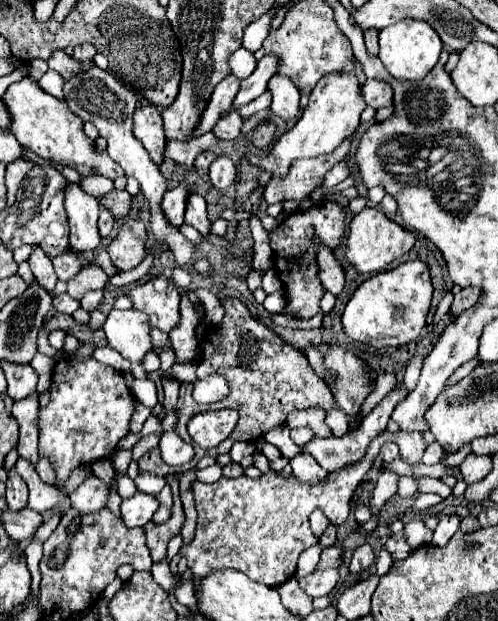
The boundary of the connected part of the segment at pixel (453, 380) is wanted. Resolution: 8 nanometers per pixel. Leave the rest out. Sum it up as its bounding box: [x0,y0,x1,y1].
[444,356,480,389]

